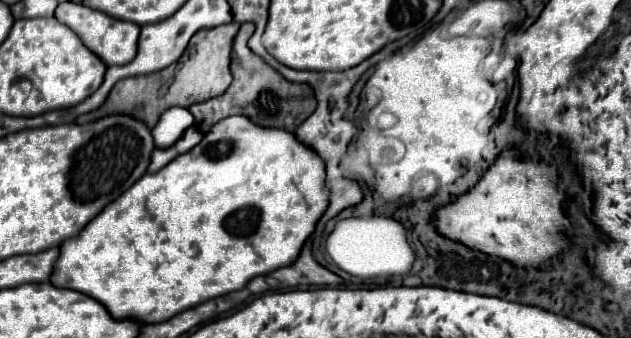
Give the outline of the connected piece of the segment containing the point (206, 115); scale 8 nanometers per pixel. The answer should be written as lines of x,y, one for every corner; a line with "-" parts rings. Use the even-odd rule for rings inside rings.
242,23
234,37
232,61
230,61
230,69
234,69
234,73
232,73
234,81
226,89
226,93
210,99
206,103
194,103
192,107
188,107
188,111
194,115
194,123
196,123
198,131
204,135
210,131
210,127
214,127
220,119
226,119
228,115
244,115
250,121
254,121
266,129
286,129
286,117
282,117
282,113
278,113
278,97
274,97
274,89
278,89
278,81
284,81
284,77
280,77
280,73
276,73
270,65
266,65
258,55
254,55
246,47
252,33
254,33
254,25

